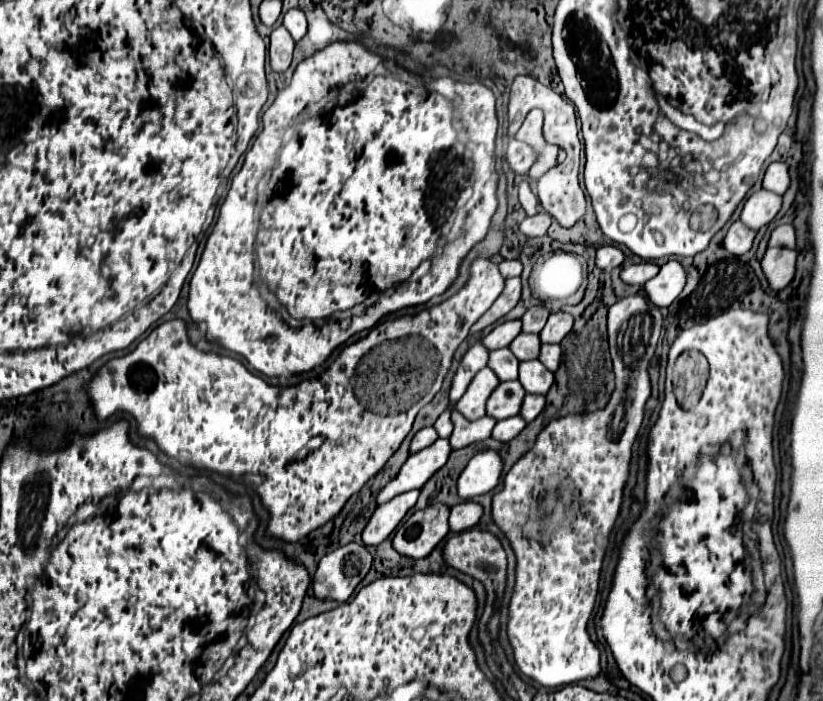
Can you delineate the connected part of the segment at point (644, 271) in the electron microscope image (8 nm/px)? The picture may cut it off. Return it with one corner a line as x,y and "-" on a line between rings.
642,262
642,264
632,264
632,266
626,266
622,272
620,272
620,278
622,282
626,284
638,284
642,286
646,280
654,278
658,274
658,266
652,264
652,262

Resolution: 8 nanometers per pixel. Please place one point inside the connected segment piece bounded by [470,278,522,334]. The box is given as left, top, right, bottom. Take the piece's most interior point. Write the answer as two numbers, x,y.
507,300

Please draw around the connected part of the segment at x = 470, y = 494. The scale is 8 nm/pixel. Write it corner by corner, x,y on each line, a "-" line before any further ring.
494,450
478,452
458,476
456,488
462,500
472,500
474,496
488,494
500,480
502,460

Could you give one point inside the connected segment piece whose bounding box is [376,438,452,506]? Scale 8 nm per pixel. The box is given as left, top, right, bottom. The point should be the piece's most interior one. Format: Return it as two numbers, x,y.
419,467

